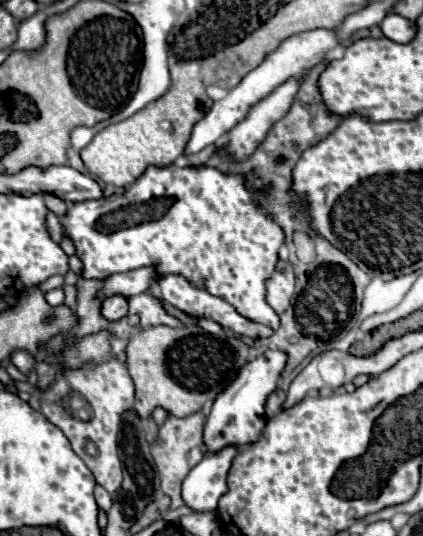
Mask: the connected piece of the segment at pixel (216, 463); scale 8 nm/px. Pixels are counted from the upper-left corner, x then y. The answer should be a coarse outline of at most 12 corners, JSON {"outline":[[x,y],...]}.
{"outline":[[236,447],[208,453],[184,479],[194,511],[216,509]]}

